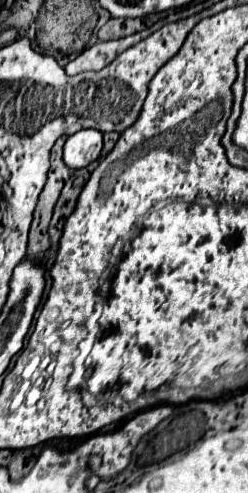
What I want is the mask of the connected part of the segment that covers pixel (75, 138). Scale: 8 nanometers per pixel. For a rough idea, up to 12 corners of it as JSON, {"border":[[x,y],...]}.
{"border":[[79,130],[63,146],[63,162],[71,170],[99,158],[103,134]]}

